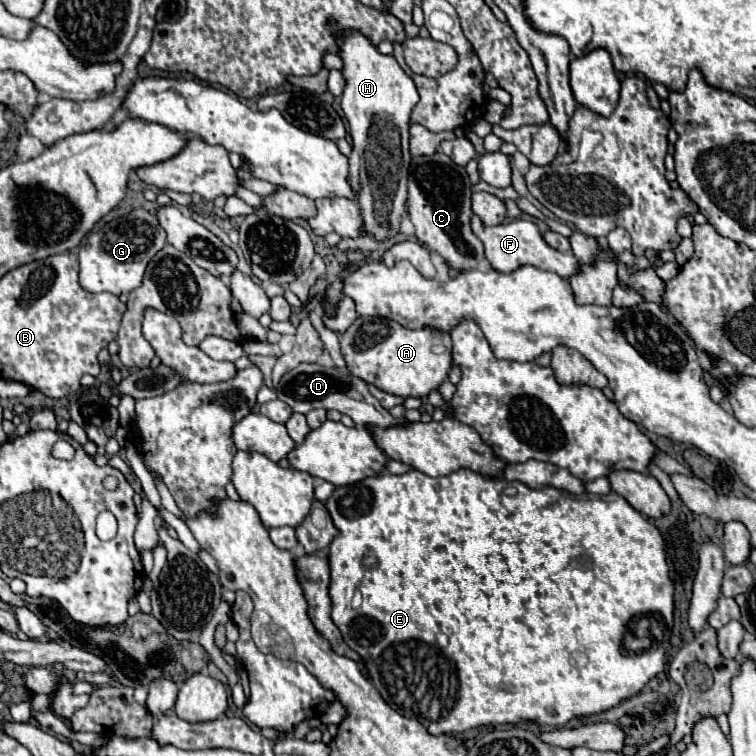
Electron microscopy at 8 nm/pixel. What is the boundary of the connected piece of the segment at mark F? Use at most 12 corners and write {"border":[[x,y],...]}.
{"border":[[530,220],[472,230],[498,272],[524,264],[570,278],[572,252],[550,248]]}

